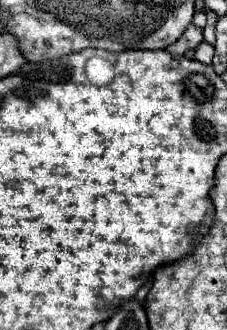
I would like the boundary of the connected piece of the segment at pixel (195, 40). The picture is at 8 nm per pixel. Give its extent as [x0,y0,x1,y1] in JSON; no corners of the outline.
[165,24,203,58]

